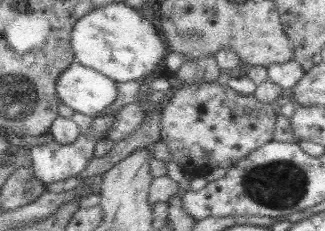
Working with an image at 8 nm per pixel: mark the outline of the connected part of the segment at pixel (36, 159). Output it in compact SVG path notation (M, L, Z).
M115 113L102 117L93 117L90 133L88 135L80 134L80 137L72 145L57 145L55 142L42 144L42 146L32 146L27 152L32 158L32 173L44 185L50 185L52 182L60 182L66 178L79 175L88 166L90 159L94 157L95 146L98 140L106 137L108 128L115 123Z

